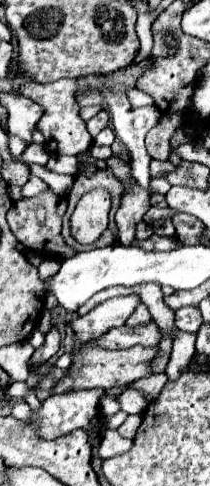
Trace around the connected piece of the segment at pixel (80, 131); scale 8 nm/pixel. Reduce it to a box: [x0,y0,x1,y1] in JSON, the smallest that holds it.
[18,75,106,155]

